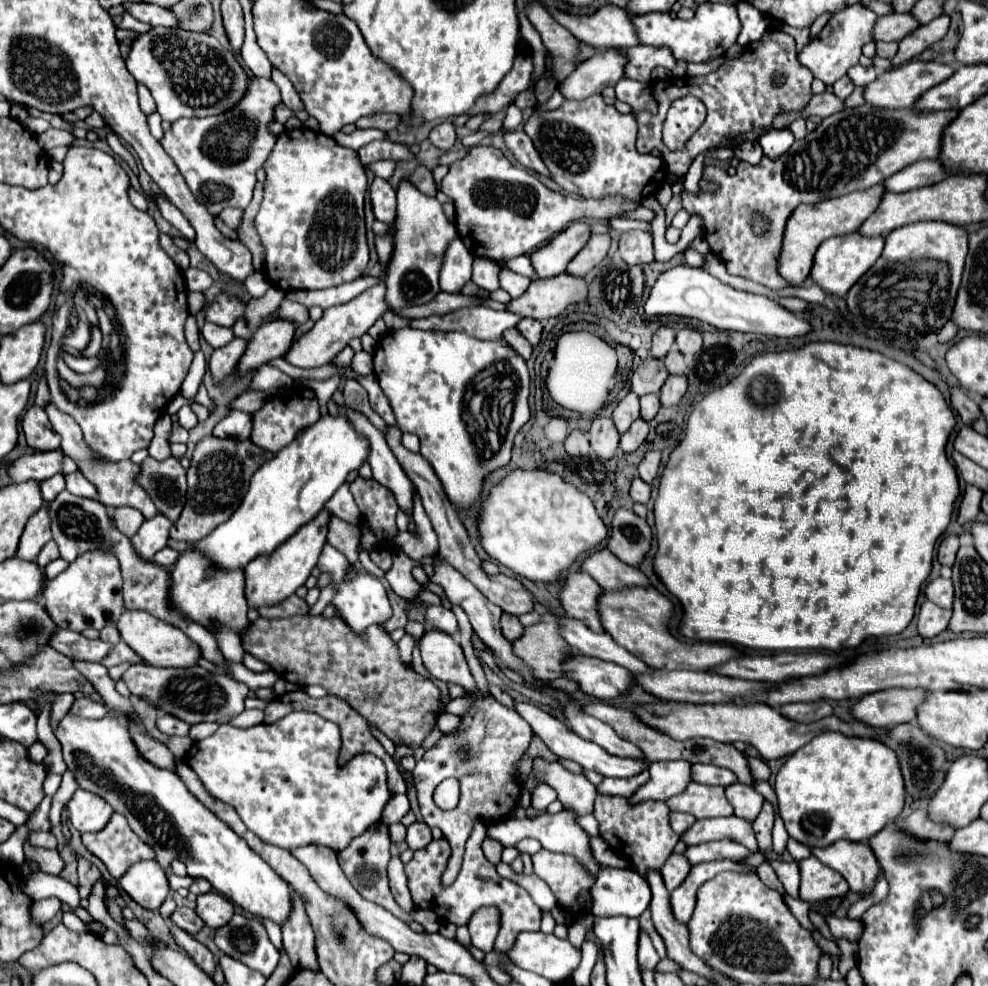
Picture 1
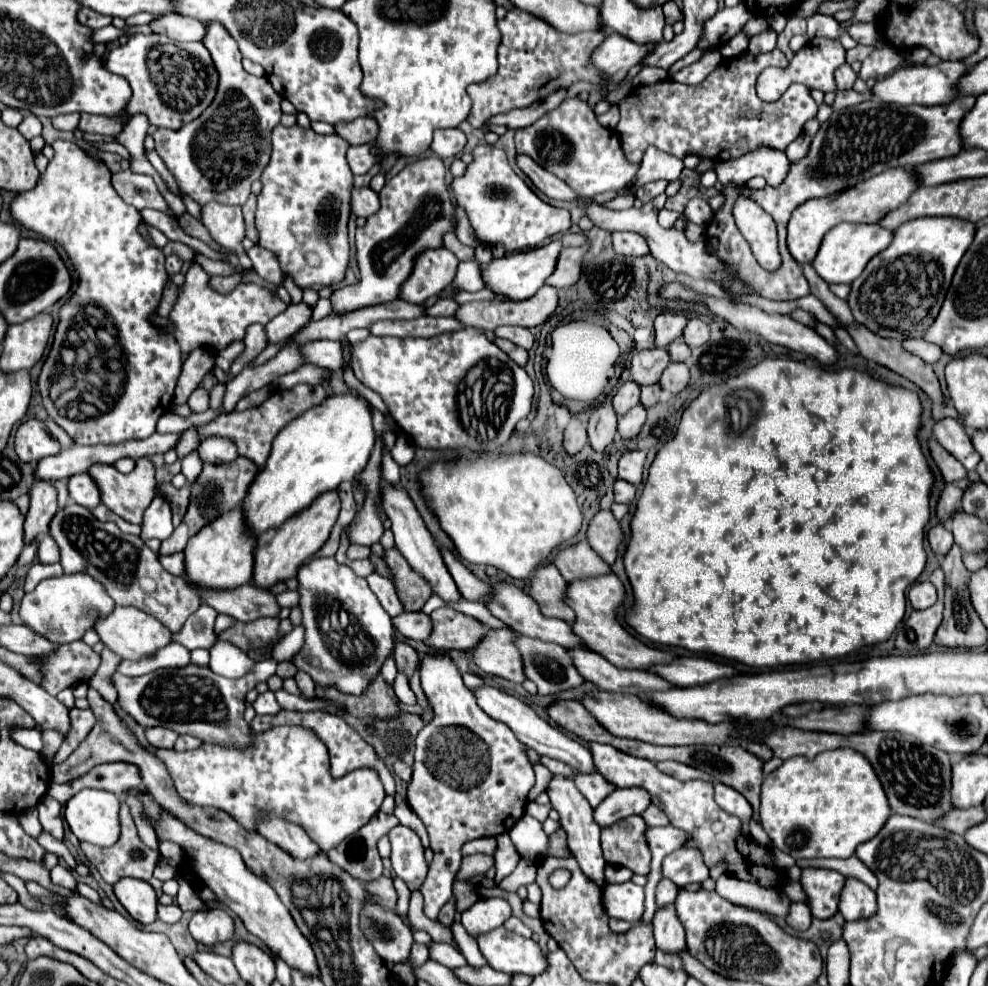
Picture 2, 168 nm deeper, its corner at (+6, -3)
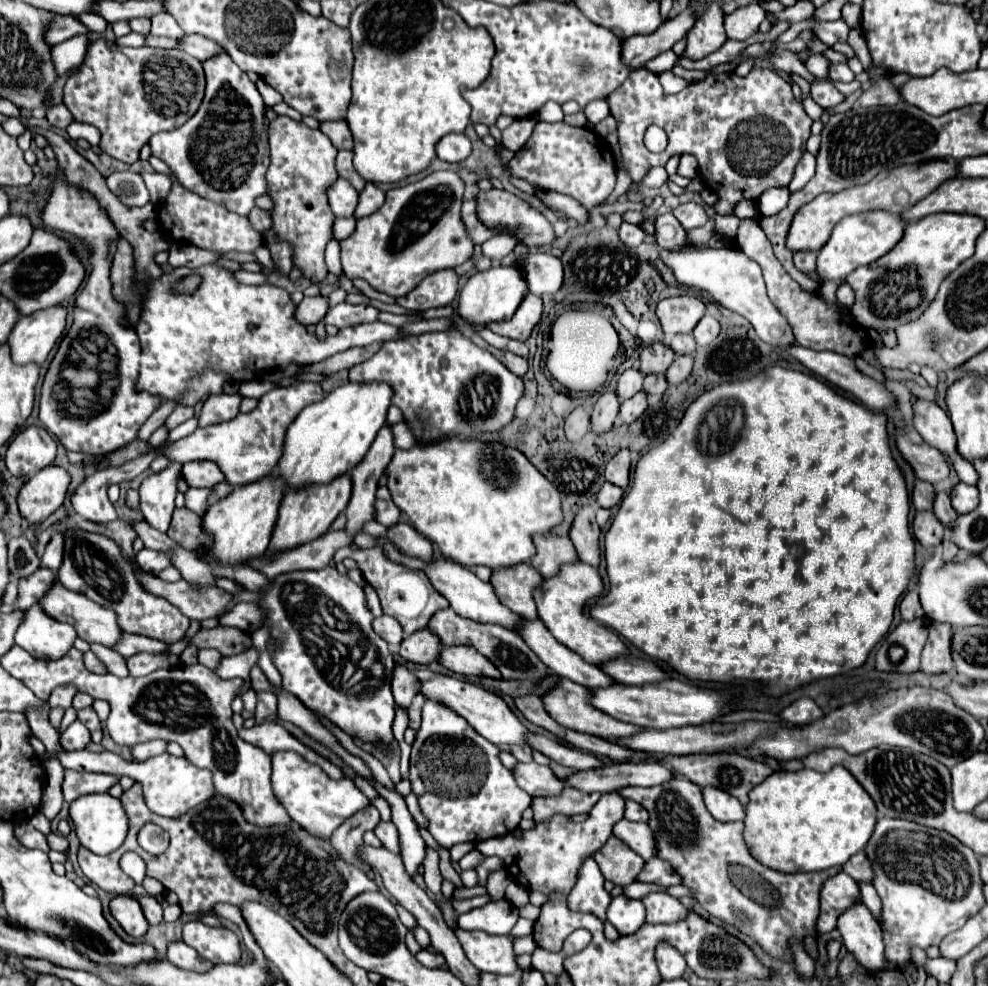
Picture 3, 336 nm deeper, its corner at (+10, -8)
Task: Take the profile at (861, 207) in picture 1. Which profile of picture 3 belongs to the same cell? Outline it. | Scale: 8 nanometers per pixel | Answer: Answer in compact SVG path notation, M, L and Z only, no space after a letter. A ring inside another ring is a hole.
M943 158L943 160L919 162L913 166L897 166L893 170L883 170L881 174L877 174L877 178L873 178L865 186L853 186L849 190L841 190L841 194L821 194L795 214L793 226L789 230L787 246L793 252L821 250L827 244L833 226L841 218L865 210L877 210L877 208L889 212L905 212L911 206L915 206L921 198L931 194L937 186L941 186L945 180L955 176L957 176L957 162L953 162L953 158Z

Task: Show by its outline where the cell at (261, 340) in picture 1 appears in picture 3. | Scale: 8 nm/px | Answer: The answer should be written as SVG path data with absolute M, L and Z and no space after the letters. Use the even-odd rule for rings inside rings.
M315 296L315 298L303 298L303 302L297 306L295 318L307 326L307 324L317 324L319 320L325 318L329 310L329 298L327 296Z

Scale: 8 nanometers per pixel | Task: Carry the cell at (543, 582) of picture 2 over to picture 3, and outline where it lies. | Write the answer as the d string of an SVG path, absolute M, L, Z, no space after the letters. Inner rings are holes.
M521 562L515 566L495 568L489 584L493 586L499 602L507 606L511 612L521 618L533 620L537 618L537 608L533 602L533 590L541 584L541 576L529 562Z

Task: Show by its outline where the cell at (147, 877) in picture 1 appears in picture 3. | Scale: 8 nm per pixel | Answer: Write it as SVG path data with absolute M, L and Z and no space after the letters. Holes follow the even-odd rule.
M115 896L109 904L111 916L121 924L121 928L133 936L133 938L141 938L147 928L149 922L145 922L145 916L141 914L141 904L131 898L131 896Z

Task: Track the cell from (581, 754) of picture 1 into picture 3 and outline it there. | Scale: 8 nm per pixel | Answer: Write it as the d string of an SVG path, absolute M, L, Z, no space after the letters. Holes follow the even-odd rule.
M433 676L429 680L423 680L419 684L419 694L423 694L425 698L429 700L435 700L439 704L443 704L445 708L453 710L455 714L459 714L461 718L467 720L467 724L479 732L483 738L487 738L489 742L493 742L495 746L499 748L505 748L507 746L527 746L525 742L525 734L531 734L521 722L519 718L509 710L509 706L505 704L503 698L499 698L497 694L485 690L485 688L479 688L477 684L473 682L465 682L465 680L457 680L453 676Z

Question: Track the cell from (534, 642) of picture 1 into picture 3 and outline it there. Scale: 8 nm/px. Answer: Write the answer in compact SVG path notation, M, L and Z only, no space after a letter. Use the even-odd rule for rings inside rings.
M443 646L439 652L439 664L463 676L501 678L501 674L497 674L497 668L487 662L487 658L481 658L481 654L475 650L469 650L469 646Z

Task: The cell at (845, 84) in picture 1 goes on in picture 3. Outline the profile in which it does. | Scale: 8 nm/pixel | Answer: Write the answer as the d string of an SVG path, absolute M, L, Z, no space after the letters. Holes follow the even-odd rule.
M833 62L829 64L829 78L833 80L841 80L841 82L851 82L855 78L855 74L849 70L847 62Z

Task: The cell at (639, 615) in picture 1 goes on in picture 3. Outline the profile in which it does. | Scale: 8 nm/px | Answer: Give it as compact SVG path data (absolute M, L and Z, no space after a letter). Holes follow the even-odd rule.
M585 562L563 564L555 576L543 578L541 586L533 590L537 614L549 628L549 632L555 636L555 640L567 646L569 650L577 652L589 664L605 662L605 658L615 658L617 654L627 654L627 648L617 634L613 634L609 628L601 624L593 624L593 620L585 614L585 602L597 598L601 592L603 592L603 582L599 578L597 568Z

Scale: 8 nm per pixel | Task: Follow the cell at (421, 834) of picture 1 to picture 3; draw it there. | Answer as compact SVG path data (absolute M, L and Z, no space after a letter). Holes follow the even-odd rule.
M381 820L373 832L375 832L375 836L381 840L381 844L387 850L393 850L395 854L399 854L399 848L397 848L397 828L391 822L383 822Z

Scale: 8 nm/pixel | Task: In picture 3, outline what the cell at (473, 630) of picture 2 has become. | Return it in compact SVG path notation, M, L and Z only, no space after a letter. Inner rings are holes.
M423 628L423 630L417 630L417 634L403 638L399 656L405 658L407 662L429 664L437 660L439 650L441 650L441 642L437 642L437 638L433 638L433 634L429 634L429 630Z

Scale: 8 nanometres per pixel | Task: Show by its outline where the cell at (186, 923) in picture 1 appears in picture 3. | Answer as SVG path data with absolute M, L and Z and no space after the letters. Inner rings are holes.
M131 894L135 900L139 900L139 904L141 904L141 908L143 908L143 914L145 914L145 918L147 918L147 922L153 926L153 924L161 924L161 920L163 920L163 908L159 906L159 902L153 898L153 896L149 896L149 894L143 894L143 896L139 896L139 894Z

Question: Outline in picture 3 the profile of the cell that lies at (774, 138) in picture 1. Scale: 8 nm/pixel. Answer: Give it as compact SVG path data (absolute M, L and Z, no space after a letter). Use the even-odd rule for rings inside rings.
M767 190L767 194L763 194L759 198L759 212L761 216L773 216L779 214L789 202L789 190Z

